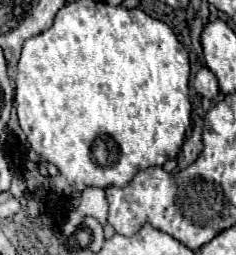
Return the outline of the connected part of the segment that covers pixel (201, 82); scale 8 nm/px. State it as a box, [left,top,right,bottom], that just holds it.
[193,69,219,99]

